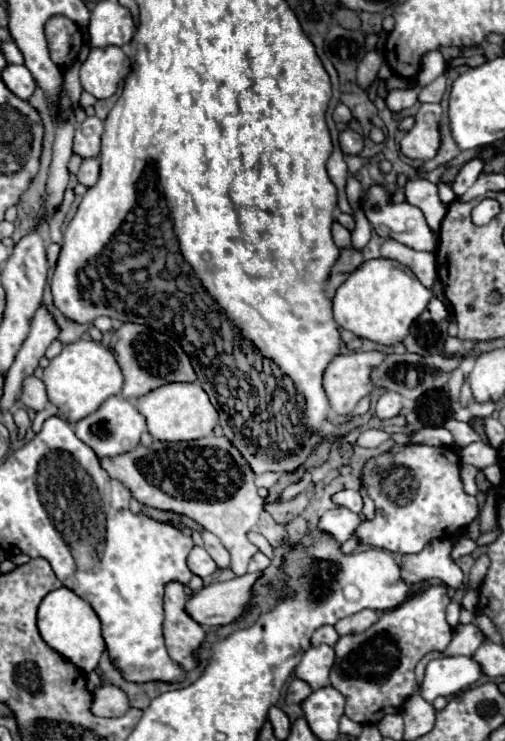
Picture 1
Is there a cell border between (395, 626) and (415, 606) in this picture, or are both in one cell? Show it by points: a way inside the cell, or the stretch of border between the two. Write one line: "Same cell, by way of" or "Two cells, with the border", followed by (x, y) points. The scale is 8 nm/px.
Same cell, by way of (399, 618)

